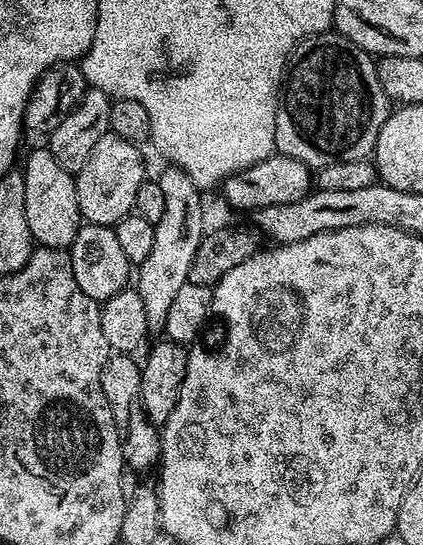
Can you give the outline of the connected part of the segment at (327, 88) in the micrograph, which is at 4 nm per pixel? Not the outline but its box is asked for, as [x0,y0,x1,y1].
[275,31,390,167]

